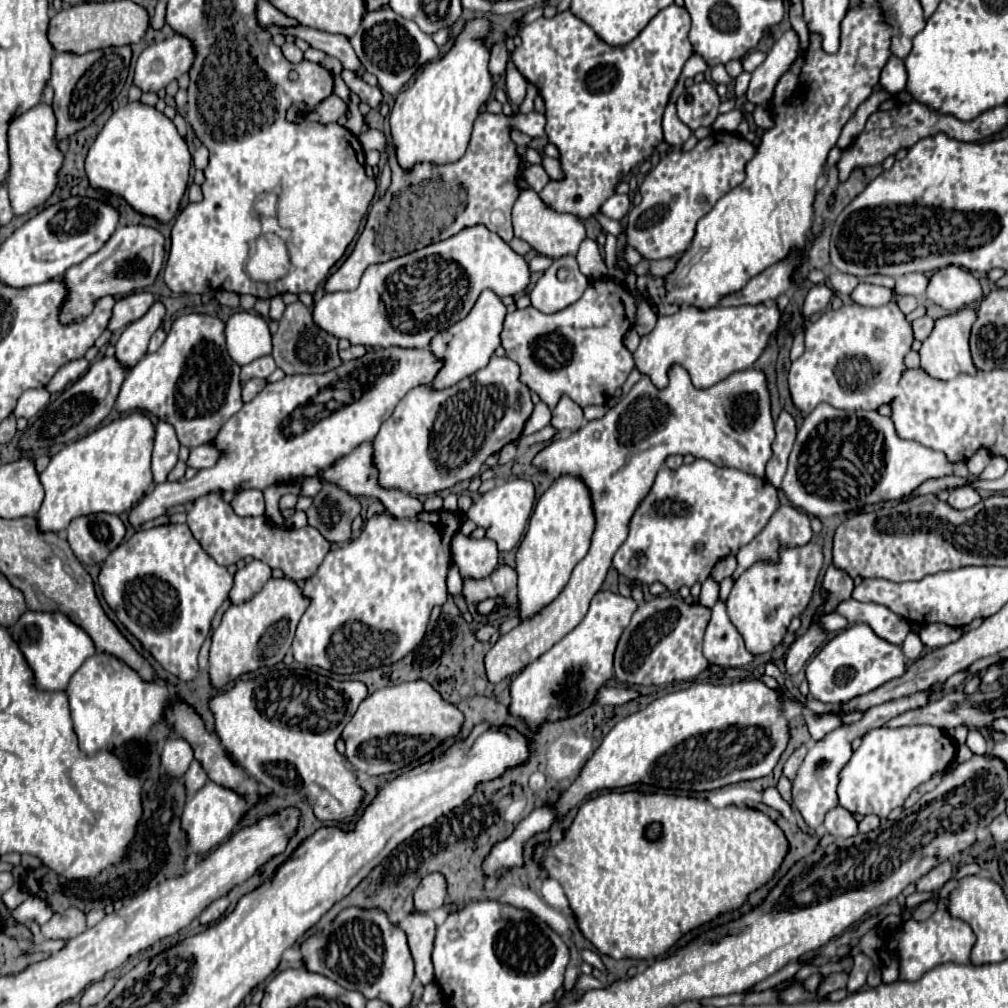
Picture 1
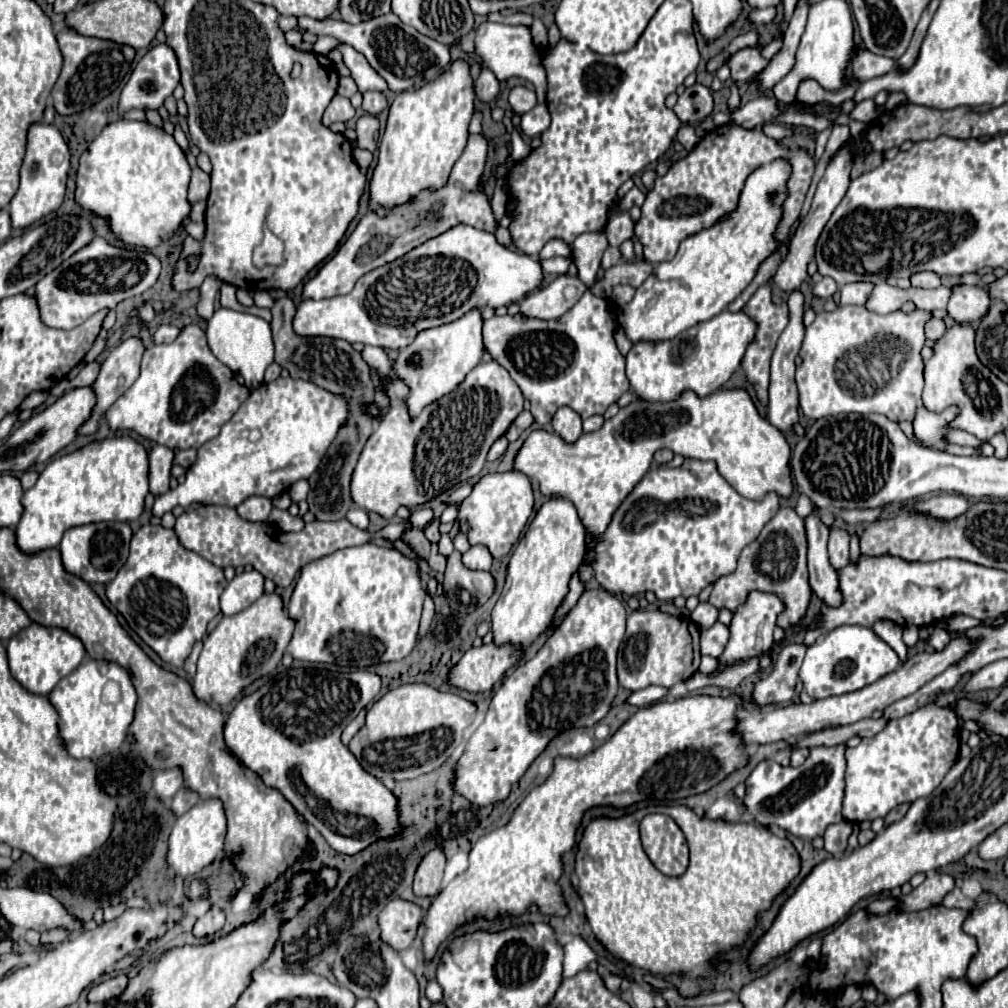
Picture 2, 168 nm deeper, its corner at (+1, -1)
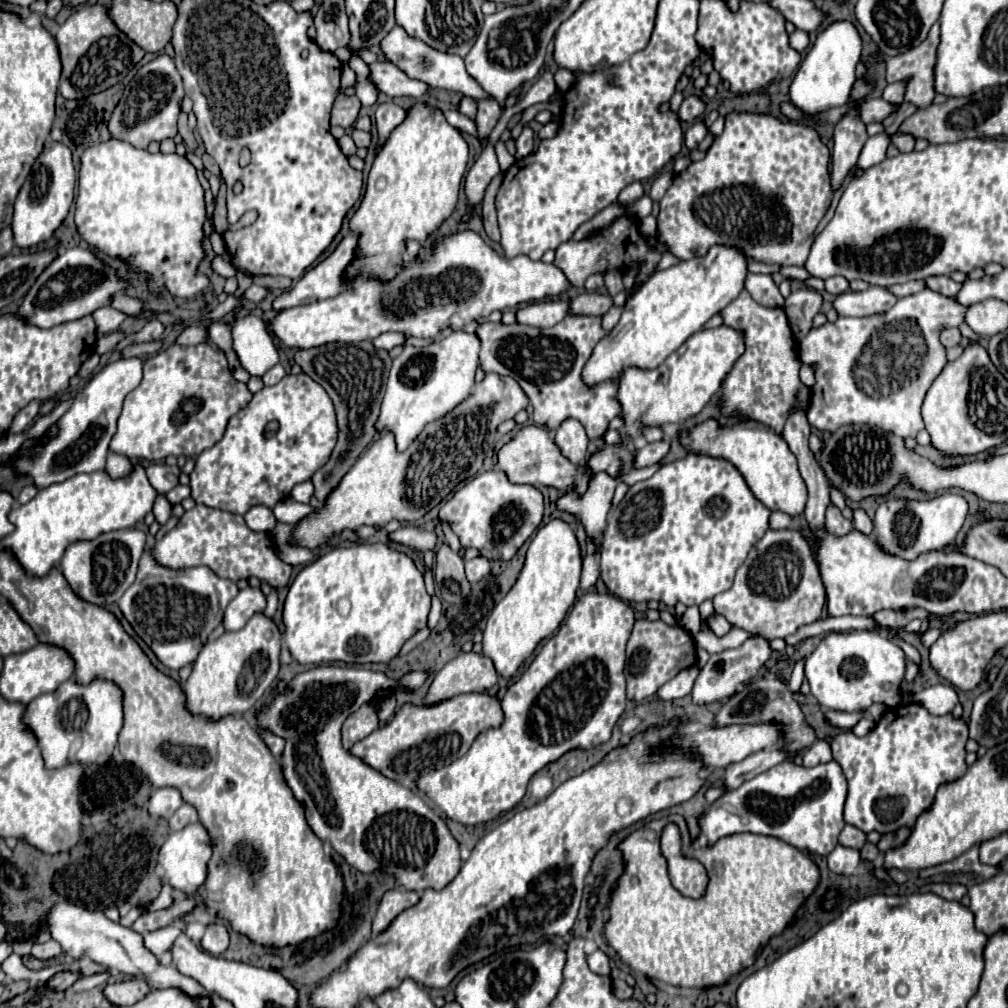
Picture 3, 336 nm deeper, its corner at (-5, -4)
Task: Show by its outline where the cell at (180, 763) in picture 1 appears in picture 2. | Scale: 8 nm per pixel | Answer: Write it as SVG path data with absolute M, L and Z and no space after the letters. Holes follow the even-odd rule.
M166 769L154 773L154 791L160 801L170 801L178 789L182 789L182 771L176 769Z

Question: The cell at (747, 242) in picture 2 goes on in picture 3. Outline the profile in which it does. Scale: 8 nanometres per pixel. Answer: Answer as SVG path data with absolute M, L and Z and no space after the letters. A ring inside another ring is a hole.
M716 244L706 256L696 256L688 262L678 262L672 268L656 272L642 288L626 302L618 326L596 344L592 358L584 368L584 382L598 384L608 378L618 378L622 368L640 366L656 368L674 350L678 350L688 336L702 330L702 326L718 312L722 312L742 290L748 276L748 258L736 246Z

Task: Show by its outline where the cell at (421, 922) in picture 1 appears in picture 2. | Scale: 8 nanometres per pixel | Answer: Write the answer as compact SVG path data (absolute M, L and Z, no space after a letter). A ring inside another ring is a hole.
M396 897L378 915L380 939L392 949L406 949L416 941L420 921L422 909L412 901Z

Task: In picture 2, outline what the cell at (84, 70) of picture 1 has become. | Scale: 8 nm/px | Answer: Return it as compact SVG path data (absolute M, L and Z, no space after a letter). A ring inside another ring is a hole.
M64 27L62 31L58 31L56 39L64 55L62 73L52 89L54 107L60 115L72 115L104 99L110 91L116 89L118 81L128 73L130 63L136 55L136 51L128 45L118 45L114 41L106 41L98 37L86 37L70 27Z

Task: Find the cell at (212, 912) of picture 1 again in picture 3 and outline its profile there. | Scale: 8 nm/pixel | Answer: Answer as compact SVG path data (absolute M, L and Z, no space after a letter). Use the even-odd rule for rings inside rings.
M210 924L202 936L202 948L208 952L208 954L222 954L226 948L228 948L228 928L222 926L222 924Z

